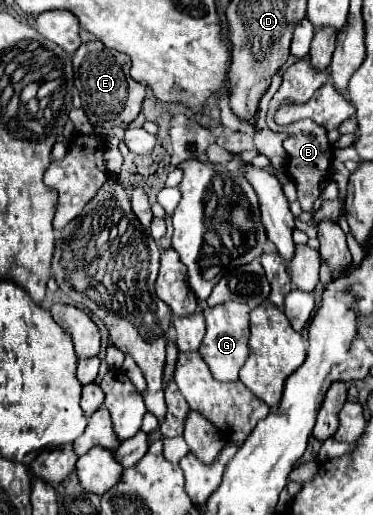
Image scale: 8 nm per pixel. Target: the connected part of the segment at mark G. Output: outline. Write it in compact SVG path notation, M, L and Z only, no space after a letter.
M228 301L204 311L206 337L200 345L200 355L218 381L238 381L238 371L248 359L248 305Z

